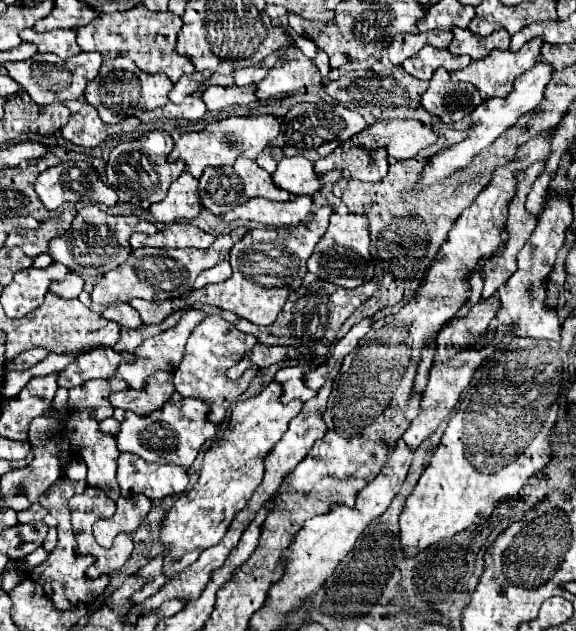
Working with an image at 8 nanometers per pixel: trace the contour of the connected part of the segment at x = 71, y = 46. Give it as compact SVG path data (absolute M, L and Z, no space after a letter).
M23 29L21 39L35 43L39 53L55 53L61 59L69 59L69 57L75 57L77 53L81 53L81 49L77 45L75 29L55 29L49 33L37 33L31 29Z

